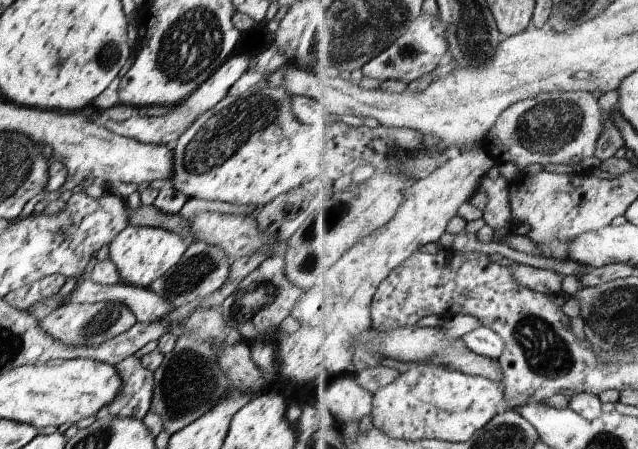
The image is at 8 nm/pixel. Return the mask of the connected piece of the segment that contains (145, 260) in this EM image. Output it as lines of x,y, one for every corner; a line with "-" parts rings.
128,224
110,241
108,252
121,282
125,285
144,288
162,276
170,266
174,266
186,247
187,243
182,238
163,228

